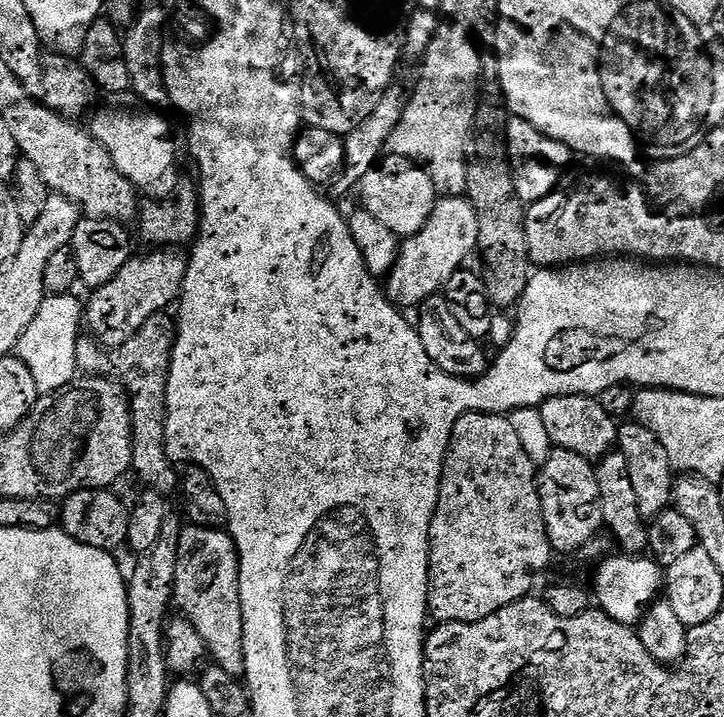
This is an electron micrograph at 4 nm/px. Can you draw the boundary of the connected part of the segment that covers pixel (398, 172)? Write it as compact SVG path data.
M385 155L366 178L362 178L358 189L358 197L362 203L363 211L374 214L378 222L401 238L418 234L422 226L430 218L438 199L434 190L434 182L430 182L430 174L422 170L417 164L412 164L406 158Z

